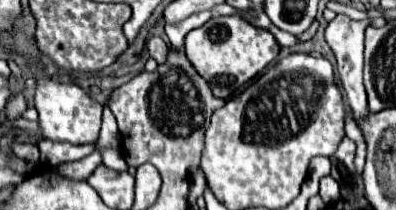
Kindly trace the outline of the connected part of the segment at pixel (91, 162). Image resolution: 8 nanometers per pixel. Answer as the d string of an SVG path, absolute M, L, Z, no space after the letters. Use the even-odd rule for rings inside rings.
M92 152L90 156L82 158L82 160L76 162L76 164L58 166L58 168L56 168L56 174L64 176L64 178L68 178L68 180L84 180L84 178L88 178L100 164L102 164L100 152Z

